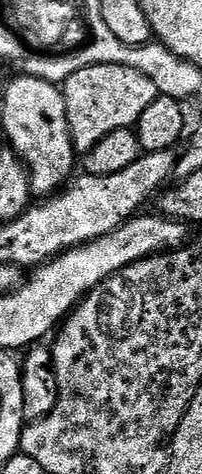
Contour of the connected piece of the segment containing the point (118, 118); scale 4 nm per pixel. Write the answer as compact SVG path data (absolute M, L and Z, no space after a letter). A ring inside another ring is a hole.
M96 64L80 68L80 72L72 72L72 76L61 83L60 89L66 98L68 128L74 153L78 156L84 156L96 148L96 144L100 144L108 132L137 127L140 116L144 116L144 108L148 108L148 104L160 96L156 84L152 84L144 72L120 64Z

